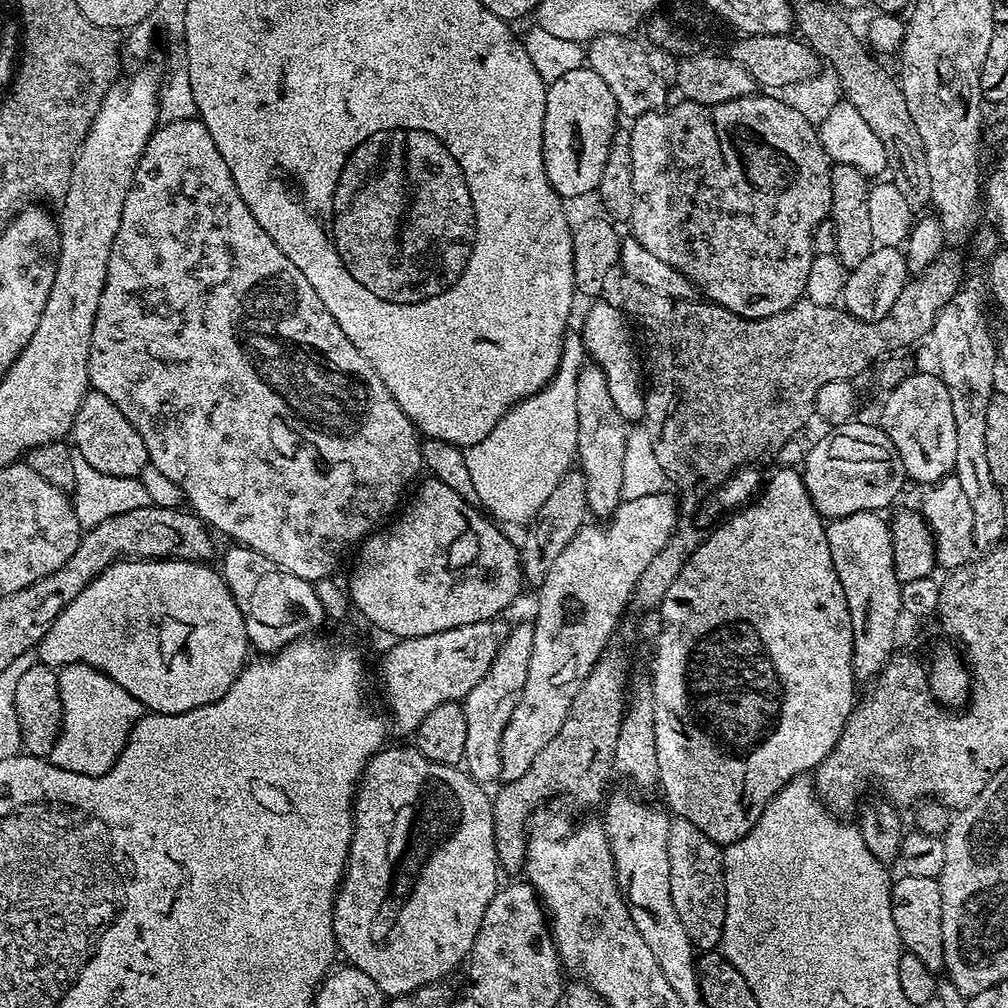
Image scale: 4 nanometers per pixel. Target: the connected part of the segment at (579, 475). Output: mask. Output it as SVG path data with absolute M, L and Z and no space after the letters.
M569 470L561 476L554 490L550 490L550 498L542 502L542 510L538 510L535 520L523 529L524 541L519 541L518 555L520 570L527 583L529 580L532 586L539 586L544 581L550 566L554 566L554 558L562 554L562 550L585 523L588 515L584 473L579 470Z

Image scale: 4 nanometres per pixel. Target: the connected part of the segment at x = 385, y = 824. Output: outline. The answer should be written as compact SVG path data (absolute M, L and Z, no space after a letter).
M415 746L408 748L381 747L375 752L364 768L364 773L354 788L352 805L352 836L348 846L348 861L344 865L344 879L336 890L336 900L332 904L332 929L336 939L339 955L344 955L349 965L369 978L374 978L374 986L383 992L385 997L405 996L426 984L435 984L445 979L444 975L458 964L467 961L474 938L480 929L484 911L498 890L496 872L496 839L492 830L492 800L487 796L485 785L476 783L467 772L455 764L439 764L423 756Z

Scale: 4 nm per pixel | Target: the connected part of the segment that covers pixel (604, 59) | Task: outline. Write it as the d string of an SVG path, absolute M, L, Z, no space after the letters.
M602 34L595 36L586 44L586 64L587 67L594 70L594 74L598 74L598 78L602 78L602 82L606 82L606 86L610 86L610 94L614 94L614 102L616 103L617 113L621 117L635 118L646 112L653 112L665 107L668 92L665 81L654 78L654 74L650 71L650 65L646 63L646 48L638 41L632 40L631 35L619 36L618 34Z

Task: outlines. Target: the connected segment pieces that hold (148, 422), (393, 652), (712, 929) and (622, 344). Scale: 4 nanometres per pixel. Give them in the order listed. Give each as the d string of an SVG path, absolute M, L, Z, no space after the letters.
M198 118L169 120L161 123L153 132L152 137L148 139L146 150L140 155L140 161L136 167L136 179L122 206L118 234L112 243L110 262L106 266L106 282L102 290L102 298L98 302L98 314L94 318L93 338L89 354L89 382L95 391L106 394L106 398L110 398L110 402L114 402L114 406L118 406L118 410L122 410L122 414L126 414L126 418L132 423L134 430L138 430L138 434L142 434L142 442L146 442L148 463L153 464L158 470L162 470L162 474L166 474L166 478L178 482L187 507L195 512L208 525L209 529L215 530L217 533L220 531L224 536L233 536L236 539L233 541L237 545L252 548L258 554L273 560L282 570L303 580L319 582L319 580L326 579L339 566L340 559L347 554L348 548L355 549L373 529L383 525L397 511L404 487L419 472L422 472L420 463L421 437L418 435L416 427L412 425L412 420L406 418L406 414L400 409L398 402L394 402L394 398L390 394L390 390L386 390L382 378L378 378L378 374L374 374L374 366L370 366L370 362L366 362L366 358L362 358L362 354L358 354L358 350L354 350L354 342L350 342L350 338L346 338L346 334L342 334L342 326L338 326L338 322L334 322L330 310L326 310L326 306L322 306L322 298L318 298L318 294L314 294L314 286L310 286L310 282L306 282L306 274L302 274L302 270L298 270L298 266L294 266L294 262L290 262L290 258L286 258L286 254L282 254L282 250L278 250L278 246L272 241L270 234L266 234L266 230L262 230L262 226L258 226L258 218L254 218L254 214L250 214L250 206L246 206L246 202L242 202L242 194L238 194L238 186L234 186L230 166L226 166L222 154L218 154L218 146L214 146L214 138L210 138L210 130L206 130L206 126Z
M490 620L474 622L466 626L458 626L450 630L442 630L438 634L426 634L425 636L405 636L397 639L396 644L380 660L380 684L384 687L384 700L388 703L388 712L392 715L390 728L402 735L411 737L416 728L440 704L460 702L486 674L490 668L490 662L496 657L496 651L500 648L501 633L496 633L497 625Z
M676 816L668 821L666 854L670 858L670 898L678 910L678 922L686 930L693 949L711 952L719 949L722 926L726 916L726 886L724 885L724 854L716 844L686 818Z
M600 298L597 304L589 306L584 316L584 348L592 355L589 356L591 363L602 370L606 386L610 386L610 398L614 398L614 406L625 422L639 421L643 417L646 391L642 383L642 360L637 345L636 348L632 345L631 335L629 321L616 305Z

